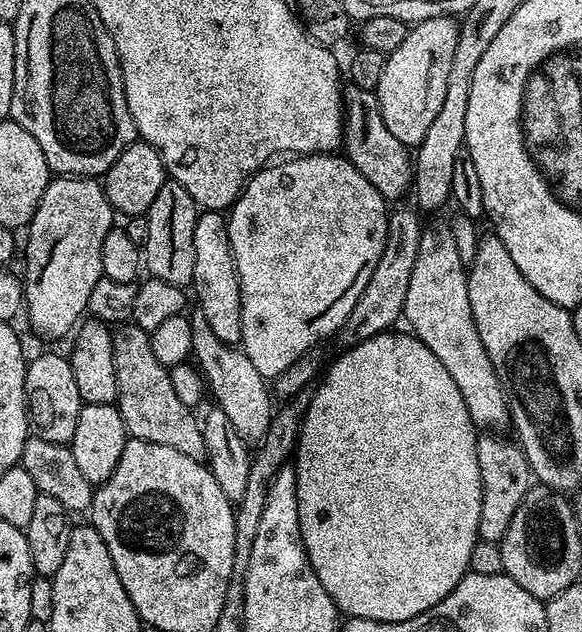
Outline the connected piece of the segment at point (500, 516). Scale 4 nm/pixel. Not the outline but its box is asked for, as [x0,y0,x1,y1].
[476,432,534,542]

